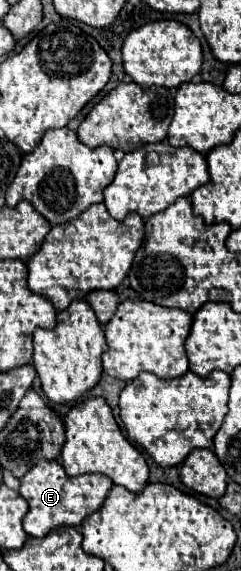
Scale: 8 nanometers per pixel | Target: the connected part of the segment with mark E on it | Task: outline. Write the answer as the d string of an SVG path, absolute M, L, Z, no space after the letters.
M38 459L30 467L30 471L20 479L20 495L30 505L30 511L24 517L24 531L32 537L44 537L48 531L60 525L78 527L88 513L94 513L102 505L110 487L112 487L110 477L104 477L100 473L70 477L66 475L60 461Z

